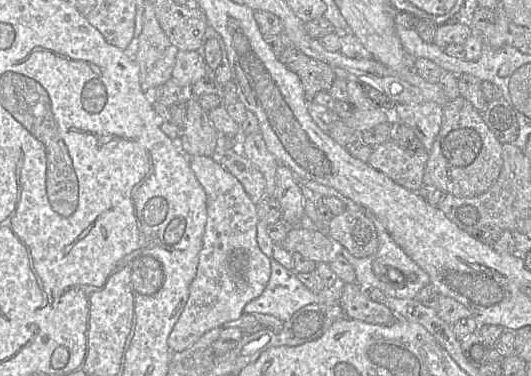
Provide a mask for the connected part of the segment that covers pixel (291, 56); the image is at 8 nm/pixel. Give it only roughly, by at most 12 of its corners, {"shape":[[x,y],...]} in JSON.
{"shape":[[289,44],[280,60],[299,76],[308,102],[329,91],[334,68]]}

